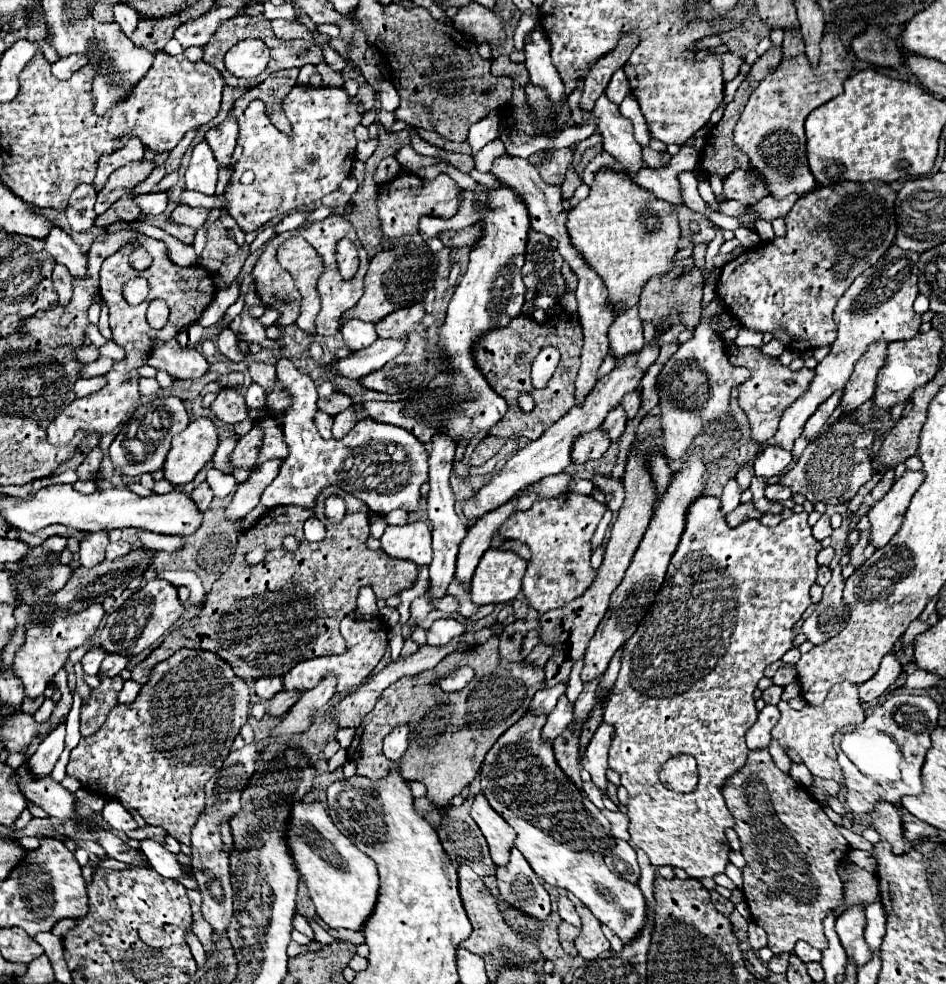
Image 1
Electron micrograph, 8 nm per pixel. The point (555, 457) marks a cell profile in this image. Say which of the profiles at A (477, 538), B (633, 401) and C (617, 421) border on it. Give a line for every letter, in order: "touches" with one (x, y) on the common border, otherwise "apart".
A: touches (495, 509)
B: touches (627, 393)
C: touches (608, 412)

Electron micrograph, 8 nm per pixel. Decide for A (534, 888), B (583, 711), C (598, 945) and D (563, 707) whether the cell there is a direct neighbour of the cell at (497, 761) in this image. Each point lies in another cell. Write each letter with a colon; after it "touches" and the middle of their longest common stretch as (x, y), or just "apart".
A: touches (530, 866)
B: apart
C: touches (592, 913)
D: touches (541, 733)

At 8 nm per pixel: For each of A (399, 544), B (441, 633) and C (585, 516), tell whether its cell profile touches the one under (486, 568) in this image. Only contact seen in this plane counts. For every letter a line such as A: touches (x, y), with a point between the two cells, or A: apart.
A: apart
B: apart
C: touches (523, 575)

